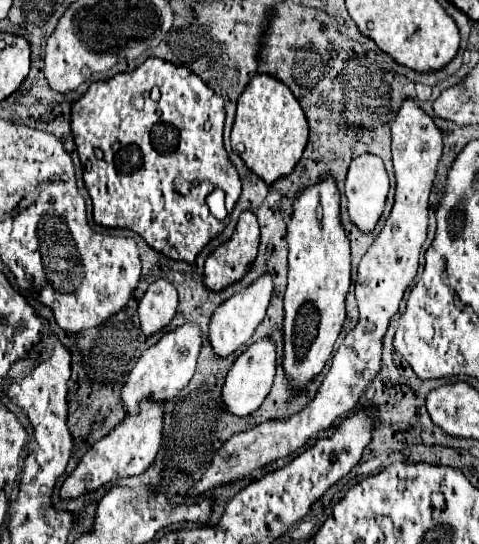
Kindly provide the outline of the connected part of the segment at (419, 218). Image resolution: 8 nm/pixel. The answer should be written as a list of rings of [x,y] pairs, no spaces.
[[[412,97],[404,99],[392,123],[392,157],[394,157],[394,171],[396,171],[394,207],[382,231],[378,233],[376,241],[372,243],[372,247],[366,251],[366,255],[358,265],[356,301],[360,309],[360,319],[358,319],[358,325],[352,331],[348,331],[346,339],[338,347],[332,359],[330,373],[324,377],[316,397],[302,411],[286,419],[264,421],[226,441],[216,451],[210,463],[210,469],[192,487],[190,495],[200,495],[224,483],[232,483],[252,473],[254,469],[268,465],[270,461],[288,457],[288,453],[302,449],[312,435],[330,429],[336,419],[342,419],[350,411],[354,411],[358,407],[362,393],[380,373],[382,337],[388,329],[388,321],[398,313],[398,307],[406,289],[416,279],[420,249],[428,237],[428,217],[430,217],[428,197],[434,185],[436,165],[442,157],[442,131],[436,127],[432,117],[426,115],[416,105]]]

